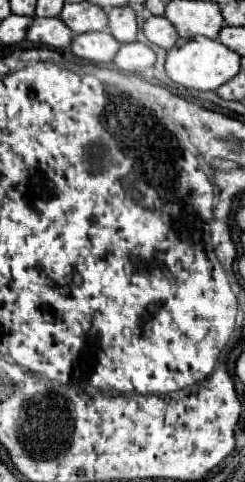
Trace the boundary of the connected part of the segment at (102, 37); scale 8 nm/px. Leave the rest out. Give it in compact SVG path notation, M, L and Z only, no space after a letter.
M107 31L77 35L73 37L73 43L71 43L71 51L79 59L85 59L91 63L111 63L119 47L121 43L117 43L117 39L113 39L113 35L109 35Z

